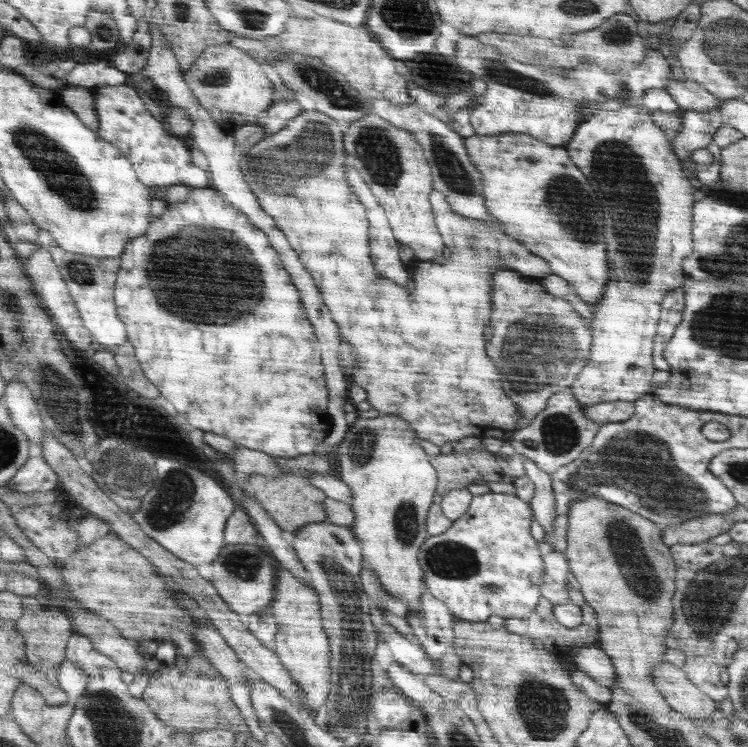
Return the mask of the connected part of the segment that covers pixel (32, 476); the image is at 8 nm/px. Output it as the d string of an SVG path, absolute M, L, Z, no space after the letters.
M35 452L31 459L7 485L18 492L48 492L60 487L60 475L52 468L47 458Z

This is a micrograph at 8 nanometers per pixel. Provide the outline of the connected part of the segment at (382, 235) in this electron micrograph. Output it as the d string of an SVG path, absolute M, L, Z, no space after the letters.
M346 168L350 172L350 184L354 184L354 192L362 196L362 204L370 208L370 236L374 236L374 250L372 260L378 272L388 280L394 280L396 284L402 285L408 282L410 272L408 268L412 265L405 265L398 256L399 242L392 234L390 223L384 216L384 210L378 206L376 198L372 196L370 188L362 182L360 174L354 168Z

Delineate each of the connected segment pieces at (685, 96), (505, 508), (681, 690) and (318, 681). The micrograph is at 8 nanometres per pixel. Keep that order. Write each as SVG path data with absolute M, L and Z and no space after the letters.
M673 76L665 84L665 90L682 110L694 110L694 112L708 112L718 110L722 100L708 92L696 78L684 77L678 79Z
M491 492L473 497L469 510L460 519L453 521L446 532L430 536L421 544L417 559L424 569L426 590L434 598L445 602L458 620L482 622L492 615L504 619L529 617L534 612L538 600L541 600L541 590L538 590L538 586L530 580L530 574L545 568L536 540L530 534L530 524L532 524L530 506L520 497L516 498L515 494Z
M669 662L662 664L662 666L659 666L657 670L655 670L655 684L672 708L693 719L697 724L700 724L698 720L709 720L709 718L717 712L719 704L705 692L702 692L702 689L699 689L697 685L686 676L683 669L676 668Z
M279 569L278 594L269 609L277 622L278 632L276 633L276 648L273 650L278 654L281 663L289 670L293 679L303 692L302 708L314 718L318 708L326 703L329 692L333 686L331 682L331 648L330 640L325 631L321 616L321 603L318 592L310 586L306 586L297 576L294 576L288 569Z

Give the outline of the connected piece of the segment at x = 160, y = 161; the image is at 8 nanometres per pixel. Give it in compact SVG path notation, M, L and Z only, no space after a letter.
M128 80L124 84L116 86L99 86L93 89L97 99L96 114L98 117L98 134L106 136L106 140L112 144L118 144L130 160L134 160L134 168L138 168L138 180L146 186L172 186L174 182L184 182L192 189L201 189L208 186L212 178L208 178L206 170L196 168L190 160L190 152L186 144L158 122L152 114L148 114L146 106L138 98L138 92L134 90L133 83Z

